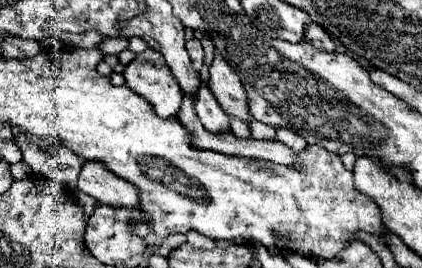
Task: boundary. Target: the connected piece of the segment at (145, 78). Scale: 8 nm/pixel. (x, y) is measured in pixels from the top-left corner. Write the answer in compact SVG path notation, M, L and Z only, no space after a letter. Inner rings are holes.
M147 48L131 64L125 66L125 84L139 96L143 96L159 118L177 118L183 102L183 92L175 82L167 62L157 50ZM143 60L161 64L141 64Z

